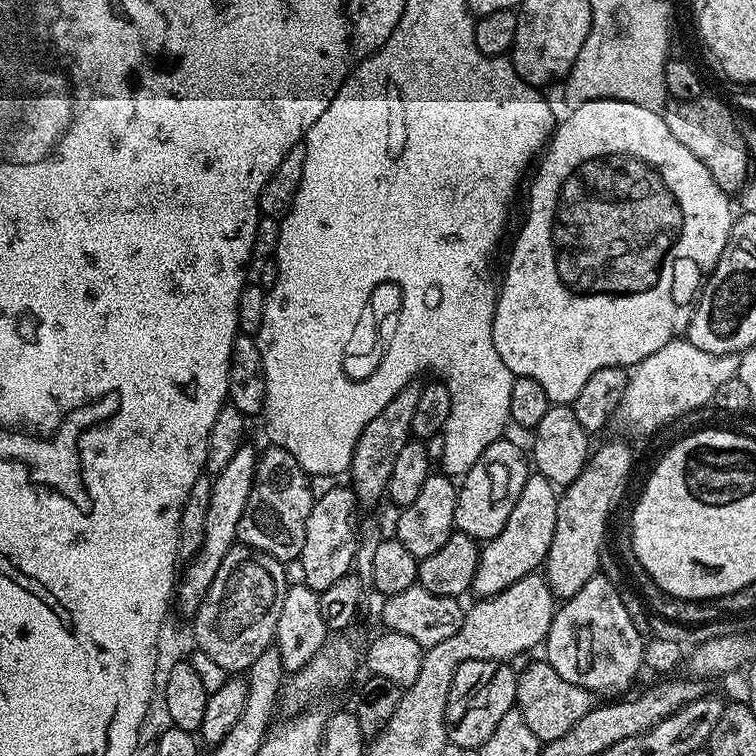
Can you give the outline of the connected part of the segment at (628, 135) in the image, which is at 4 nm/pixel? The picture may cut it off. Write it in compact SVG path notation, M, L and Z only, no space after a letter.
M595 100L594 102L575 105L571 109L572 113L561 124L559 121L555 125L551 137L539 157L540 169L537 170L536 177L534 177L535 172L531 177L531 180L533 180L532 189L528 192L528 213L525 214L524 225L521 226L520 233L517 234L516 241L512 244L512 253L508 256L508 269L504 272L504 285L501 283L498 288L496 313L494 314L490 338L494 342L494 350L498 350L498 358L502 358L502 362L506 362L506 366L512 371L513 377L534 378L534 382L538 382L538 386L542 386L542 390L546 390L546 394L552 399L553 404L571 405L572 401L578 398L578 394L582 394L582 386L586 386L590 374L595 374L595 372L606 366L618 366L619 368L635 366L650 354L654 354L654 350L662 350L662 346L666 346L666 342L677 339L688 327L688 319L692 316L694 301L705 283L706 274L710 274L714 270L714 266L730 238L734 211L732 212L732 204L728 201L731 200L729 193L723 192L718 186L718 182L714 182L710 170L706 170L706 166L702 166L702 162L698 162L698 158L694 158L694 154L690 154L690 150L686 150L686 146L682 146L682 142L678 142L678 138L674 138L674 134L670 134L670 126L666 126L663 115L657 109L655 112L654 109L647 108L647 106L648 104L644 102L635 104L634 102L622 102L621 100Z

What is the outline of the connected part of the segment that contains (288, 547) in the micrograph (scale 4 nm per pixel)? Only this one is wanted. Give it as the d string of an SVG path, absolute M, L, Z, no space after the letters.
M268 446L265 452L259 453L256 462L256 480L252 483L248 510L246 513L246 543L250 548L257 548L260 552L270 554L281 562L299 561L302 542L306 542L306 518L310 518L314 499L309 488L309 475L294 462L294 454L275 446Z

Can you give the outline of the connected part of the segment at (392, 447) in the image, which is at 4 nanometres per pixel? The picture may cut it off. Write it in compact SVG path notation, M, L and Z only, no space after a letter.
M413 382L398 390L398 394L390 398L390 403L372 419L370 426L362 430L354 446L350 469L350 487L361 505L376 504L380 499L385 499L390 482L390 470L394 470L394 458L398 458L398 450L402 450L402 446L406 446L406 442L412 436L414 410L418 410L420 389L421 385Z

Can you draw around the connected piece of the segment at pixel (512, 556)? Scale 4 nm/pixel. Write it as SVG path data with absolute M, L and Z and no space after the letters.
M529 473L526 486L515 503L514 511L507 519L506 526L480 551L478 568L471 591L483 598L500 593L514 582L537 571L548 556L550 542L553 541L554 523L557 521L557 502L559 495L555 485L544 475Z

